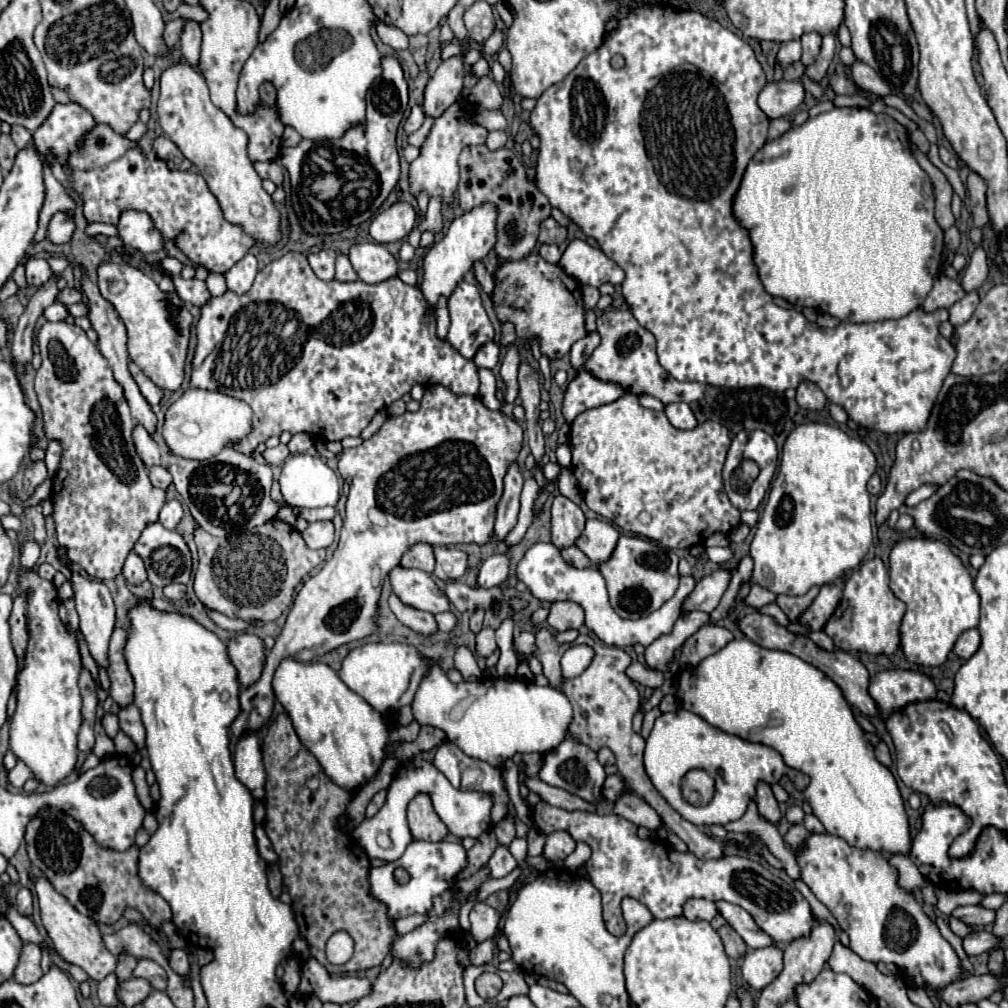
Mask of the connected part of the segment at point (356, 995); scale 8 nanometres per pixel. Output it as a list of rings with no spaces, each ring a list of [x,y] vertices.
[[[313,957],[307,959],[301,967],[301,983],[299,983],[299,991],[297,991],[301,997],[317,997],[321,1003],[343,1005],[343,1003],[361,999],[369,991],[371,991],[369,979],[333,977]]]

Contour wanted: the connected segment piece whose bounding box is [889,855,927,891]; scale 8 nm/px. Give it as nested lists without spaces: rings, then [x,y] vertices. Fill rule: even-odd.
[[[891,855],[889,861],[891,865],[895,865],[895,869],[899,869],[899,885],[903,885],[903,889],[913,891],[915,887],[923,887],[923,883],[927,883],[907,855]]]

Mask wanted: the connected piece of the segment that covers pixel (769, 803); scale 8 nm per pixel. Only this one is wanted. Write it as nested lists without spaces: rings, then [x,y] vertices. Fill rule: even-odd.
[[[759,781],[759,783],[757,783],[755,801],[757,801],[757,805],[759,805],[759,815],[761,815],[761,817],[765,817],[769,823],[777,823],[777,821],[779,821],[781,811],[779,811],[777,799],[775,799],[775,795],[773,795],[769,783],[765,783],[765,781]]]

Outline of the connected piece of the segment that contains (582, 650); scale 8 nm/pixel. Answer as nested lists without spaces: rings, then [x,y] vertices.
[[[573,645],[571,649],[565,651],[563,655],[563,675],[565,677],[575,677],[587,669],[587,665],[593,659],[593,649],[589,645]]]

